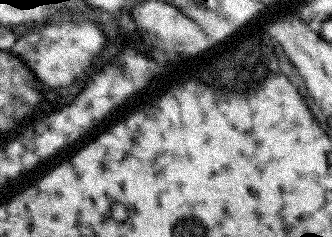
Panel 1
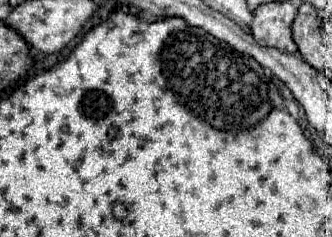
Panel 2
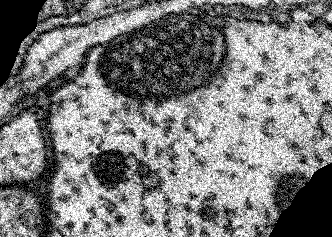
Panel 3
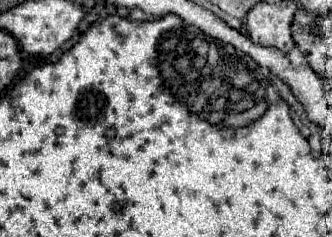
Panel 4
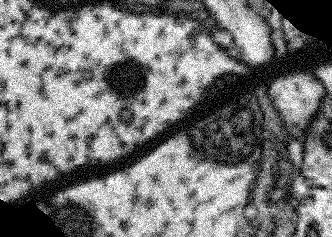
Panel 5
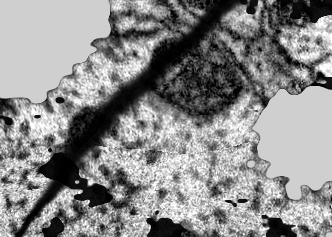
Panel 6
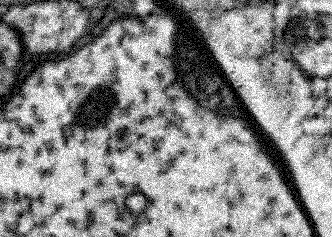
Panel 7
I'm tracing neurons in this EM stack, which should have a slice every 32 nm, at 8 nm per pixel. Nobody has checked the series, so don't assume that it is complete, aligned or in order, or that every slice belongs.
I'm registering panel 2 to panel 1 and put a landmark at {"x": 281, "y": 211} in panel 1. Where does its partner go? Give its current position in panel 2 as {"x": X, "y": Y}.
{"x": 279, "y": 236}

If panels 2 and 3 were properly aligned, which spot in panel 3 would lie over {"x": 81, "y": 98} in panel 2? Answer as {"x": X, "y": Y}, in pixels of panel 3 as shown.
{"x": 97, "y": 173}

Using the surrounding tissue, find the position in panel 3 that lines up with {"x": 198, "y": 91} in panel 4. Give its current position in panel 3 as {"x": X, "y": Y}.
{"x": 164, "y": 76}

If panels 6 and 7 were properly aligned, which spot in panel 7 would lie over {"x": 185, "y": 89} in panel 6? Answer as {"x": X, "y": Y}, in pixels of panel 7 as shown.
{"x": 225, "y": 100}

